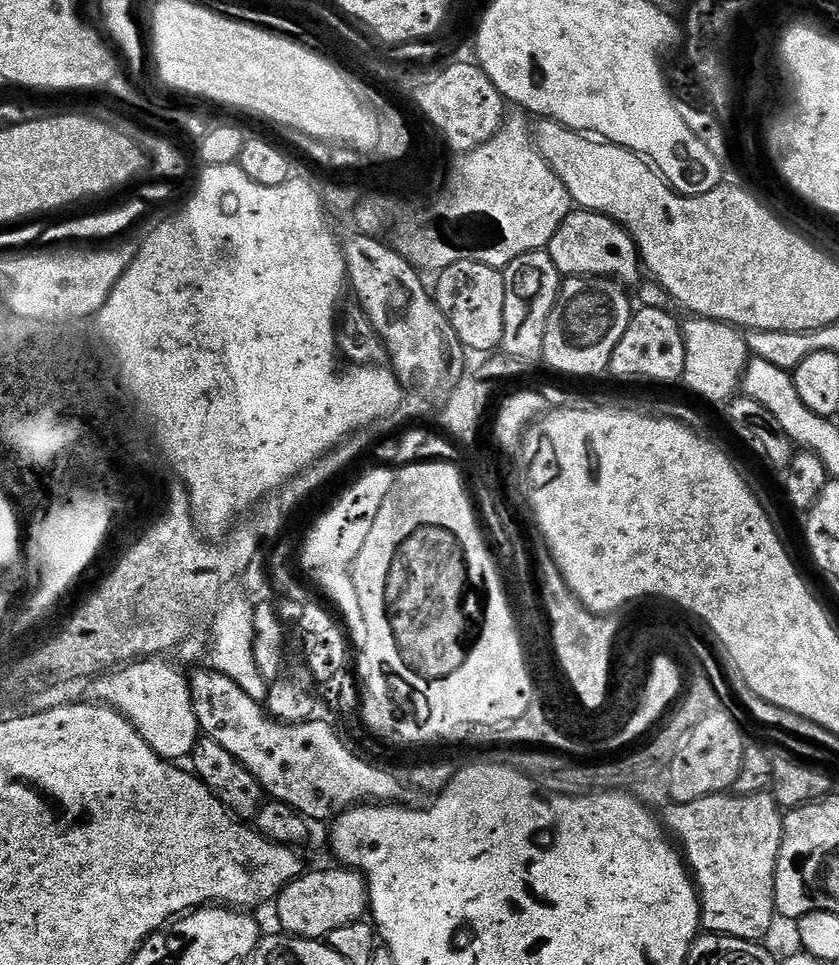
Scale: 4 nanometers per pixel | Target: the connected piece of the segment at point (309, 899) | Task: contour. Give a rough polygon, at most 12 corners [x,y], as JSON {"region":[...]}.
{"region":[[305,871],[274,901],[285,933],[323,941],[365,919],[368,881]]}

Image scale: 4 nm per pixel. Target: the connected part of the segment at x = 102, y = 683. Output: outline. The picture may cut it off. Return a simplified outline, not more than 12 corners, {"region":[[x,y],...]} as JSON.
{"region":[[164,658],[95,681],[123,714],[169,762],[201,735],[192,690]]}

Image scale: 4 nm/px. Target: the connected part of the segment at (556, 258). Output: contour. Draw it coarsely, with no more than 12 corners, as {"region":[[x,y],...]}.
{"region":[[569,212],[546,250],[564,278],[632,286],[640,252],[622,225]]}

